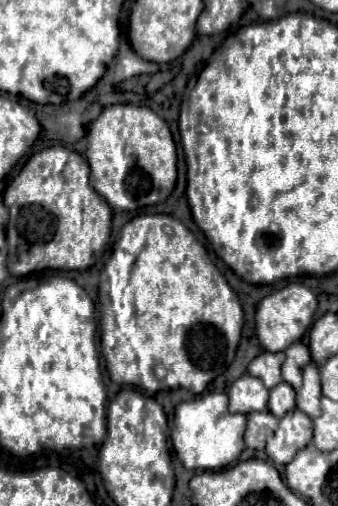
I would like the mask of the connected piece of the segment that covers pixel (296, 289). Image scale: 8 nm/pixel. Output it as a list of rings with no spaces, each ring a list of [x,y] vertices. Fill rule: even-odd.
[[[288,283],[286,287],[264,297],[256,309],[256,335],[260,339],[260,345],[270,353],[278,353],[294,341],[300,341],[314,321],[316,307],[316,295],[302,283]]]

